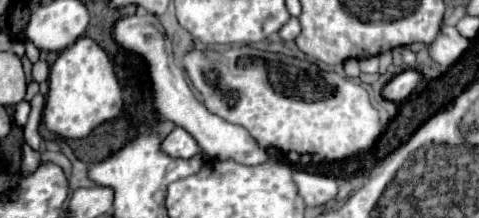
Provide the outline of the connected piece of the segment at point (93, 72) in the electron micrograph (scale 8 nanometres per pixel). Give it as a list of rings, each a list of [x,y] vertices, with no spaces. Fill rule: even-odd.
[[[79,38],[63,50],[49,70],[49,94],[43,110],[45,126],[63,138],[85,138],[93,128],[125,114],[112,60],[91,38]]]

